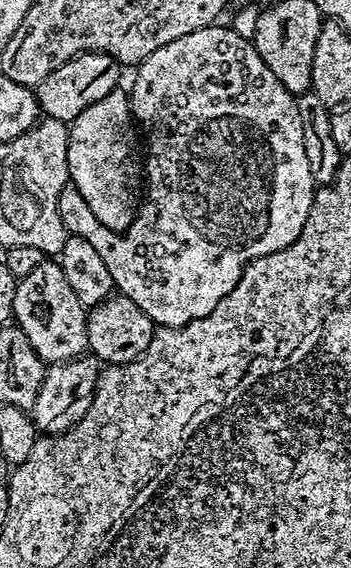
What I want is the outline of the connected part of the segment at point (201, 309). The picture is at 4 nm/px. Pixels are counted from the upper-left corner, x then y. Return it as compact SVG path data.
M221 25L203 27L194 33L186 33L186 37L178 37L178 41L170 41L170 45L162 45L162 49L154 49L154 53L150 53L150 57L143 59L135 68L136 80L133 81L132 87L130 86L130 102L135 122L138 124L143 138L144 135L148 138L148 155L146 151L146 198L143 200L136 220L128 226L128 230L123 233L117 233L103 227L98 221L98 217L94 217L94 213L90 213L90 205L86 205L86 201L82 201L82 193L78 193L76 187L71 185L64 187L60 194L60 200L58 201L60 216L62 217L64 227L68 230L69 235L77 235L86 241L90 241L90 245L94 245L94 249L98 249L102 261L106 261L106 269L110 269L110 277L112 278L115 290L121 295L130 297L130 301L134 301L134 305L138 305L138 309L142 309L142 313L146 313L151 317L153 324L162 327L185 327L190 321L206 317L216 308L218 301L222 301L222 297L226 297L234 289L234 285L238 285L242 273L248 268L249 263L251 263L253 259L261 259L270 253L274 253L278 249L286 249L289 247L290 244L303 233L304 227L308 224L308 214L312 208L313 198L318 190L316 178L313 177L312 170L310 169L310 157L306 157L306 145L304 144L304 116L300 110L297 96L291 95L282 85L282 81L278 81L278 77L274 77L274 73L270 73L266 61L262 61L262 57L249 40L247 43L238 32L231 31L228 27L220 26Z

